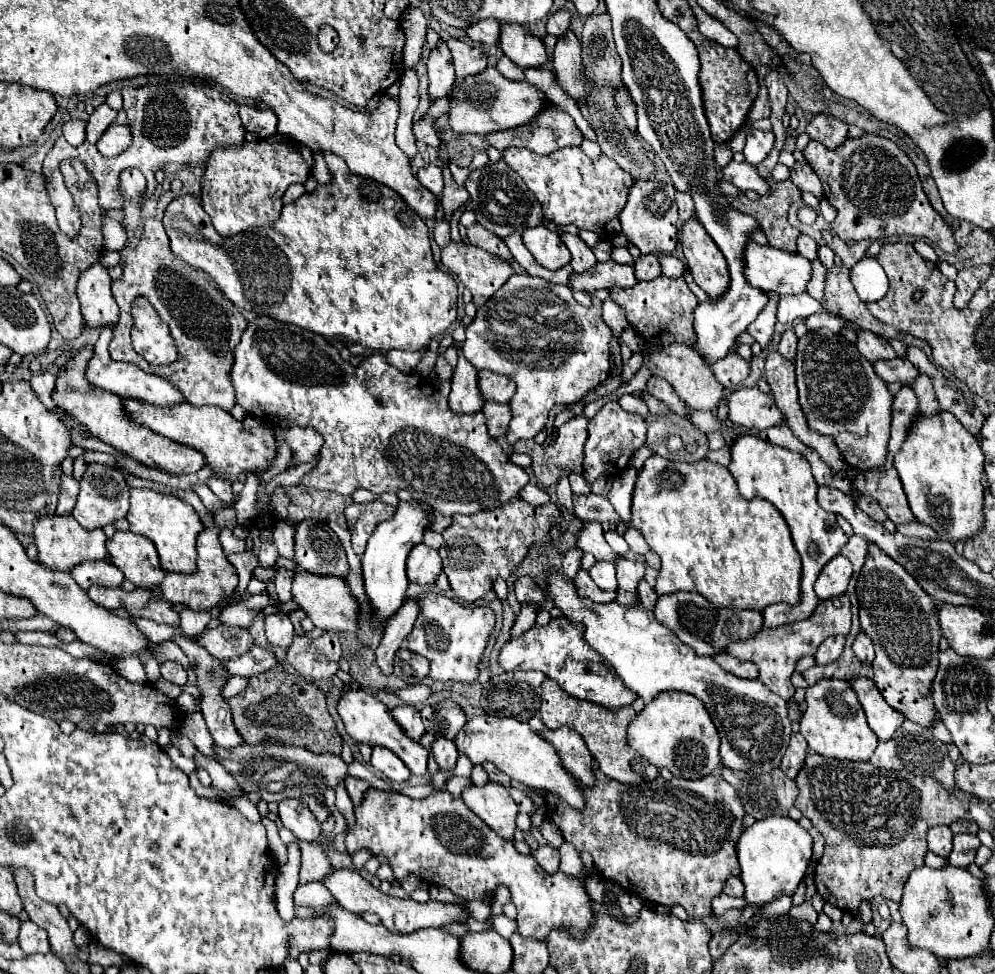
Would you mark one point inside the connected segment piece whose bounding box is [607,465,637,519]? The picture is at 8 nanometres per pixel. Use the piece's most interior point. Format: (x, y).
(621, 494)

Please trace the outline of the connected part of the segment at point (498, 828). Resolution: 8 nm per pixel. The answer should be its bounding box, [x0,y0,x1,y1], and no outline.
[463,781,517,841]

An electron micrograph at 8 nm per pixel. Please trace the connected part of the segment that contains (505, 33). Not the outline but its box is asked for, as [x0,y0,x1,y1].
[497,23,549,69]

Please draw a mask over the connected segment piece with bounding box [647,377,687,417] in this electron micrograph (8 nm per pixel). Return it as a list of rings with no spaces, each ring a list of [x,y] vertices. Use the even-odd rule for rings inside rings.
[[[649,377],[647,381],[647,391],[659,399],[661,403],[665,403],[669,409],[673,409],[677,415],[687,417],[687,407],[681,403],[681,399],[677,397],[677,393],[673,391],[673,387],[665,381],[665,379],[657,379],[657,377]]]

